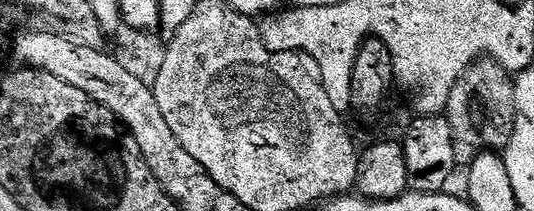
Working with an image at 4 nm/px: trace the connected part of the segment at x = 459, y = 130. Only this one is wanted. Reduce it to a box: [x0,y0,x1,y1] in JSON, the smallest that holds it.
[444,58,516,166]

